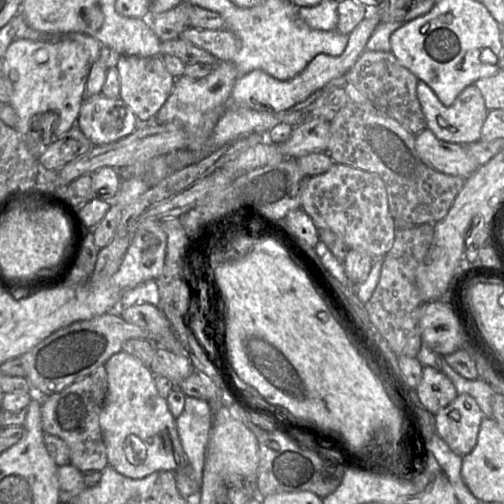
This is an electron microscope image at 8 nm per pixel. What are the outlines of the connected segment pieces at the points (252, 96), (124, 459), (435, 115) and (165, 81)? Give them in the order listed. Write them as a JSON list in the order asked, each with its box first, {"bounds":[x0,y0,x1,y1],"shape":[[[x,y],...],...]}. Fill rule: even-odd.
[{"bounds":[225,8,379,112],"shape":[[[367,8],[365,17],[350,33],[347,47],[340,56],[319,54],[301,73],[290,80],[275,79],[262,70],[253,70],[239,77],[233,85],[225,111],[230,108],[250,108],[256,111],[280,112],[304,102],[331,80],[345,75],[350,70],[366,50],[367,41],[379,23],[378,8]]]},{"bounds":[99,351,188,479],"shape":[[[120,351],[104,364],[108,388],[99,417],[108,465],[119,474],[142,479],[154,472],[177,471],[188,463],[167,401],[158,393],[155,376],[132,355]]]},{"bounds":[416,81,488,145],"shape":[[[418,81],[416,92],[426,119],[426,128],[439,140],[460,145],[469,145],[480,140],[488,109],[481,92],[474,84],[466,87],[449,107],[444,106],[433,90],[423,81]]]},{"bounds":[116,55,176,122],"shape":[[[122,55],[116,67],[120,77],[120,99],[130,107],[140,122],[153,118],[169,97],[176,80],[165,67],[162,56]]]}]

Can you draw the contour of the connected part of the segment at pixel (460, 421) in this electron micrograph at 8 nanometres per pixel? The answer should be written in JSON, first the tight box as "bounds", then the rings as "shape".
{"bounds":[435,394,484,453],"shape":[[[458,394],[457,397],[435,415],[437,434],[455,453],[470,453],[478,440],[484,414],[474,397]]]}

